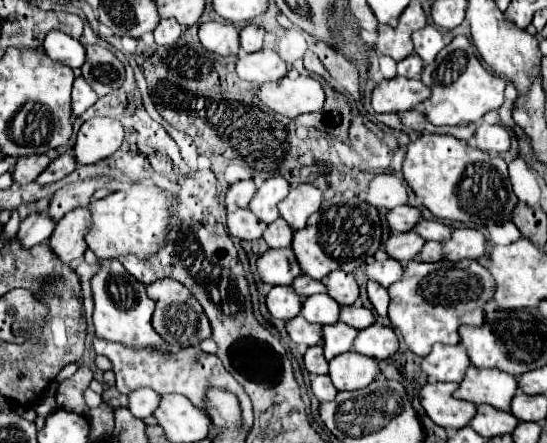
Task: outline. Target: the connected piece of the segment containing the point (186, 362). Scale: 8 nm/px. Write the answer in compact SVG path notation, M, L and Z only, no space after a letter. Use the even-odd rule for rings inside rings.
M97 337L93 339L93 349L97 355L105 355L107 359L111 359L113 371L117 375L117 389L121 393L131 393L131 391L141 389L141 387L151 387L157 393L181 393L187 399L191 399L193 405L203 407L205 389L209 385L217 385L221 389L233 391L239 397L241 409L243 409L243 423L247 427L253 425L251 399L247 397L245 389L231 377L231 373L223 369L223 363L217 355L203 353L197 347L187 347L187 349L179 349L177 353L173 353L173 357L157 357L157 353L149 353L147 349L141 349L141 353L137 353L133 349L125 349L123 345L117 345L111 341L101 341Z

